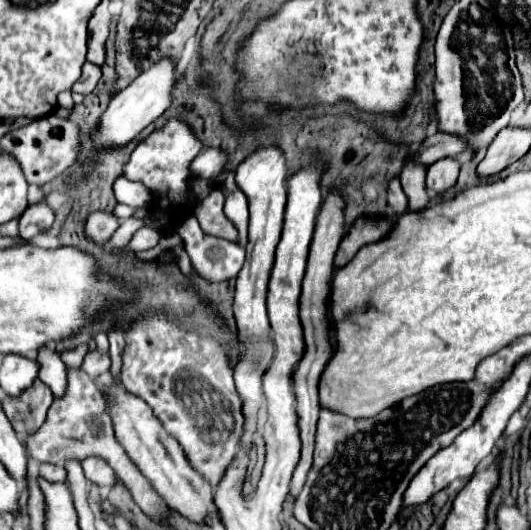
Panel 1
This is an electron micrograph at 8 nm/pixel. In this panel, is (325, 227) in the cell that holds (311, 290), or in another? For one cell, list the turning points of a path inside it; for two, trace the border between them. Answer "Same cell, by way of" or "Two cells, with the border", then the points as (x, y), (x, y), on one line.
Same cell, by way of (317, 259)

